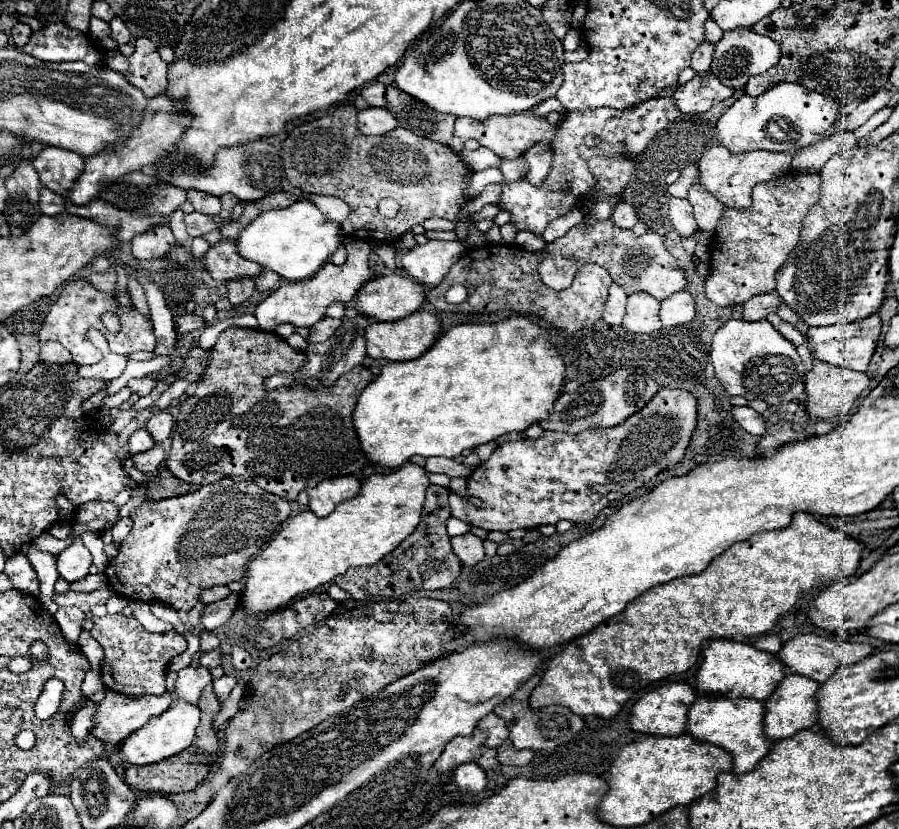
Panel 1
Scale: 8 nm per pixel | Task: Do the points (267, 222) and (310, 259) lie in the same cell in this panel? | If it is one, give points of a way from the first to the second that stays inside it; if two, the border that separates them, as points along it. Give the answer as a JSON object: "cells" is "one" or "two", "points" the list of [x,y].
{"cells":"one","points":[[292,240]]}

